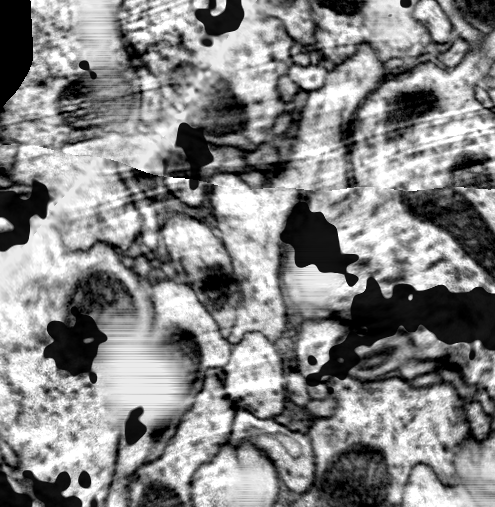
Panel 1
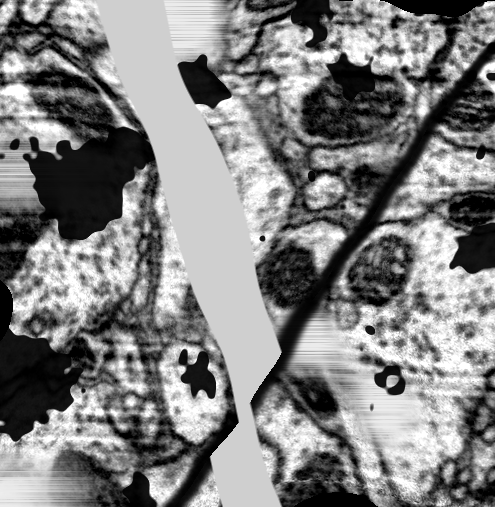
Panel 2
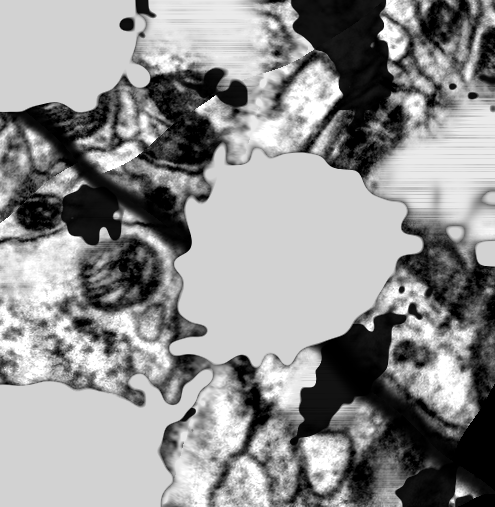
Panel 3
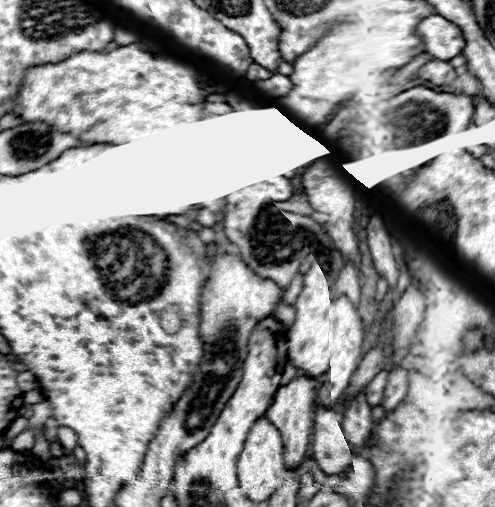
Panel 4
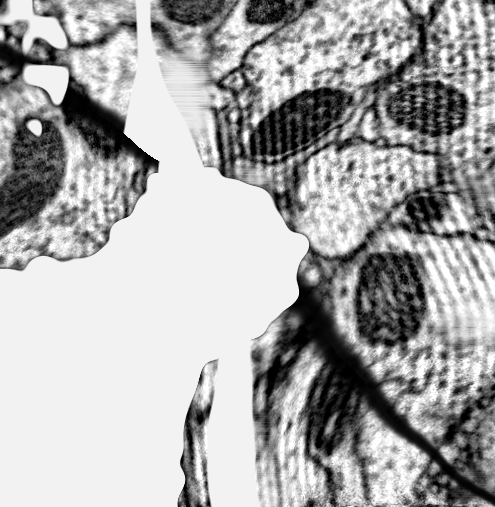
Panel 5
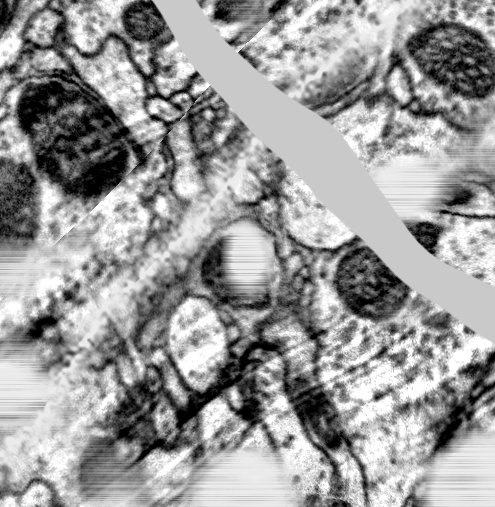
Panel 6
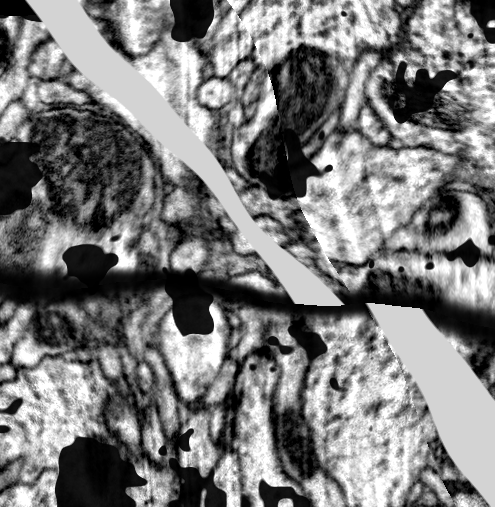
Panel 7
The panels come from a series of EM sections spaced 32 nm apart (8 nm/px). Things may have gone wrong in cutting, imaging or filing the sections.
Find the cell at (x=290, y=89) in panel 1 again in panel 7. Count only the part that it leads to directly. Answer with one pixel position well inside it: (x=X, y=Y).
(x=253, y=88)

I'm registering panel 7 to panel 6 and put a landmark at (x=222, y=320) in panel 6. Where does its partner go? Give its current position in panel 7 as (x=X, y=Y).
(x=227, y=318)

